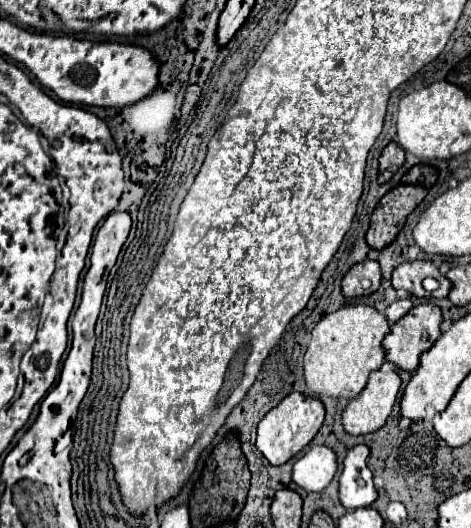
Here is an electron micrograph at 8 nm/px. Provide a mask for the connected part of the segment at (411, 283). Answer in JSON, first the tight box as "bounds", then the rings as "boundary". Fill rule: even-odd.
{"bounds":[392,260,452,298],"boundary":[[[416,260],[416,262],[404,262],[400,264],[394,272],[392,272],[392,286],[398,290],[398,288],[404,288],[406,292],[410,292],[412,296],[418,296],[418,298],[446,298],[448,292],[452,290],[452,284],[448,282],[448,278],[444,278],[436,264],[430,262],[430,260]],[[426,276],[432,276],[440,282],[440,288],[436,292],[426,292],[422,288],[422,280]]]}

